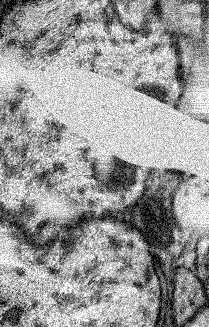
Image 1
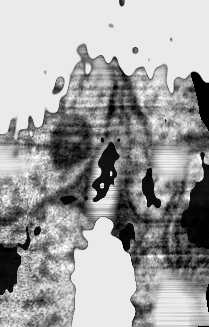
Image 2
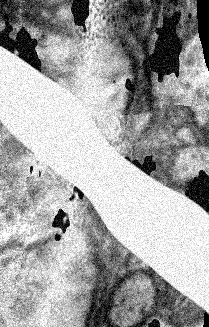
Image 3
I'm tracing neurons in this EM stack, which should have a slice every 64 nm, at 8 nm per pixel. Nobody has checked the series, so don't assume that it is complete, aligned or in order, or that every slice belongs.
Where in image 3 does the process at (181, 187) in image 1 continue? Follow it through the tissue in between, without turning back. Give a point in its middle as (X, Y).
(195, 166)

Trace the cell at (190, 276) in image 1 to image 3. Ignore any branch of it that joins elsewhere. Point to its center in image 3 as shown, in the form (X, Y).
(133, 300)

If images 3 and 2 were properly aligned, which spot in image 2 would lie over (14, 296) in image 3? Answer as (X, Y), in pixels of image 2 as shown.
(26, 267)

